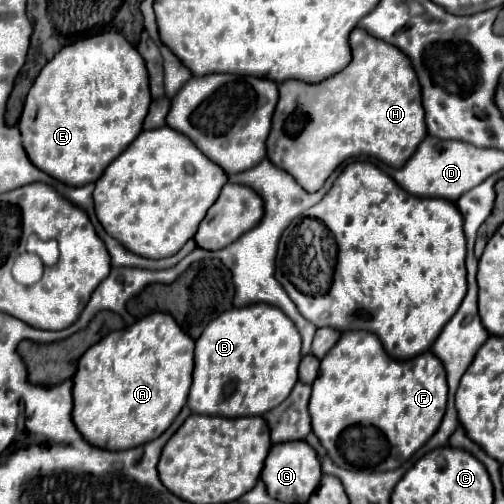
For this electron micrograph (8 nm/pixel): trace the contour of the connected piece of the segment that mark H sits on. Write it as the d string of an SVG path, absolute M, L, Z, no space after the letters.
M354 29L348 37L352 61L336 75L328 77L322 83L310 85L302 81L284 81L280 83L280 99L272 115L272 127L268 135L268 159L278 169L294 177L294 181L308 193L318 191L332 171L346 159L368 155L390 167L402 167L426 137L424 107L420 97L420 85L410 59L400 53L394 45L386 45L380 39L370 37L362 29Z

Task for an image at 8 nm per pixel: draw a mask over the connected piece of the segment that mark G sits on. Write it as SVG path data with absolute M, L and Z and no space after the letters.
M288 441L272 445L262 469L262 481L266 485L268 495L284 503L306 503L318 487L320 477L320 461L316 457L316 451L306 441Z

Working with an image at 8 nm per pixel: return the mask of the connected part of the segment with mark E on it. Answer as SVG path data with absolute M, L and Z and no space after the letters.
M106 31L72 45L60 49L52 61L48 61L32 89L28 91L22 117L18 121L18 129L22 133L22 147L32 159L32 163L48 173L50 177L72 185L82 187L94 183L100 173L138 137L142 131L142 123L150 105L150 87L148 87L148 71L144 59L138 51L126 41L124 35L116 31Z

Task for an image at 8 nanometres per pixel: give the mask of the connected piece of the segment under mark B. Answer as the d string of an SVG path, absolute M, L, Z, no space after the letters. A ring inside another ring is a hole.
M256 303L224 311L206 325L196 341L194 381L188 407L198 415L220 415L230 419L264 415L290 395L298 381L300 359L300 335L294 323L274 305ZM230 381L236 381L236 391L224 397L224 387Z

